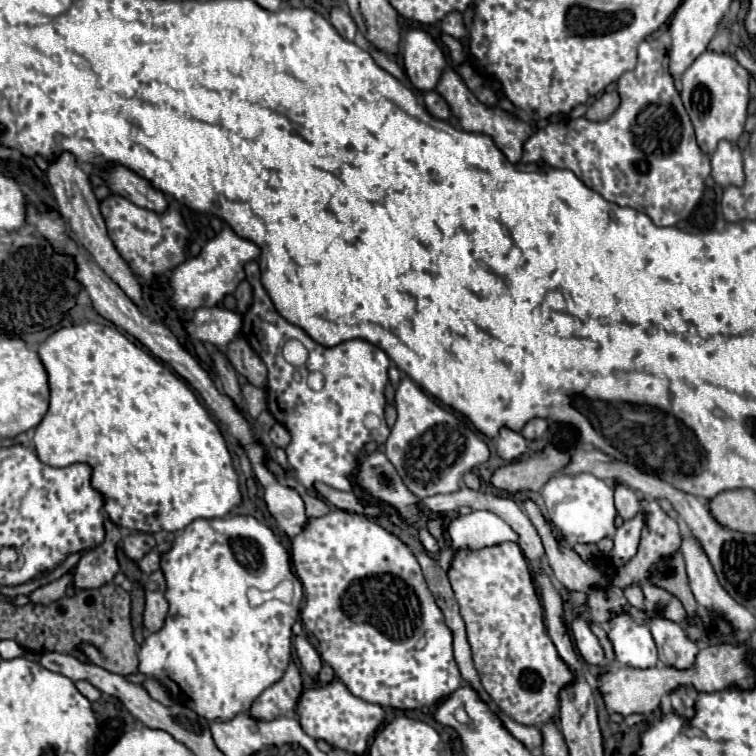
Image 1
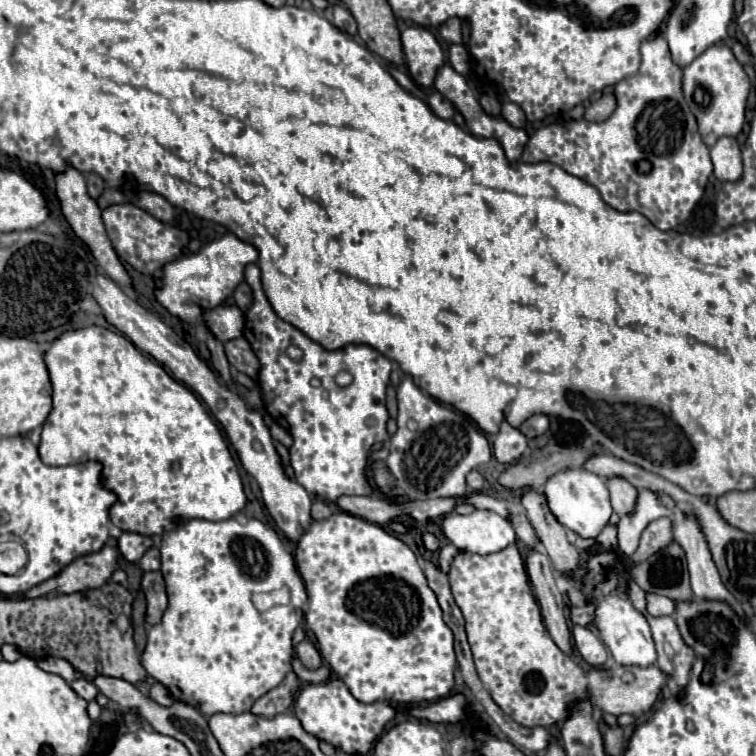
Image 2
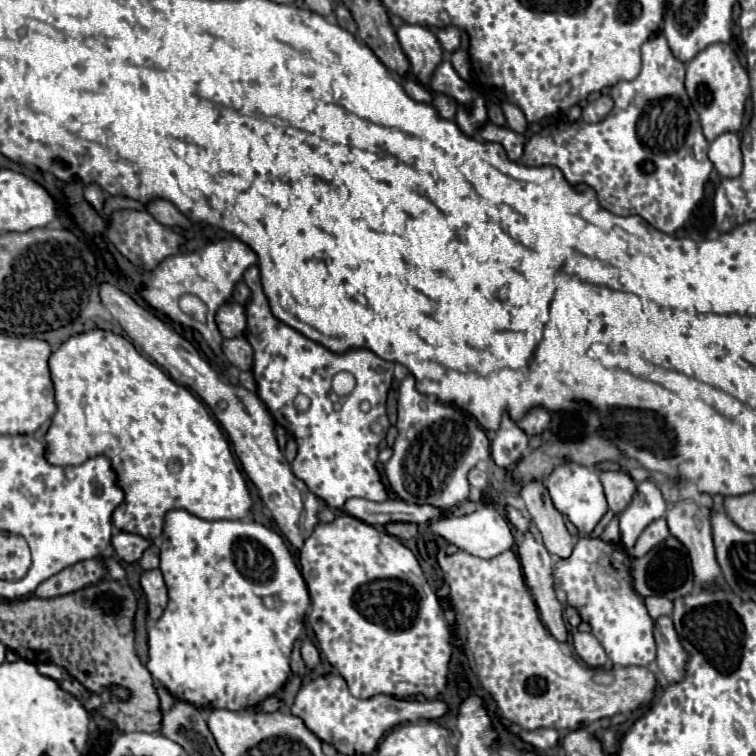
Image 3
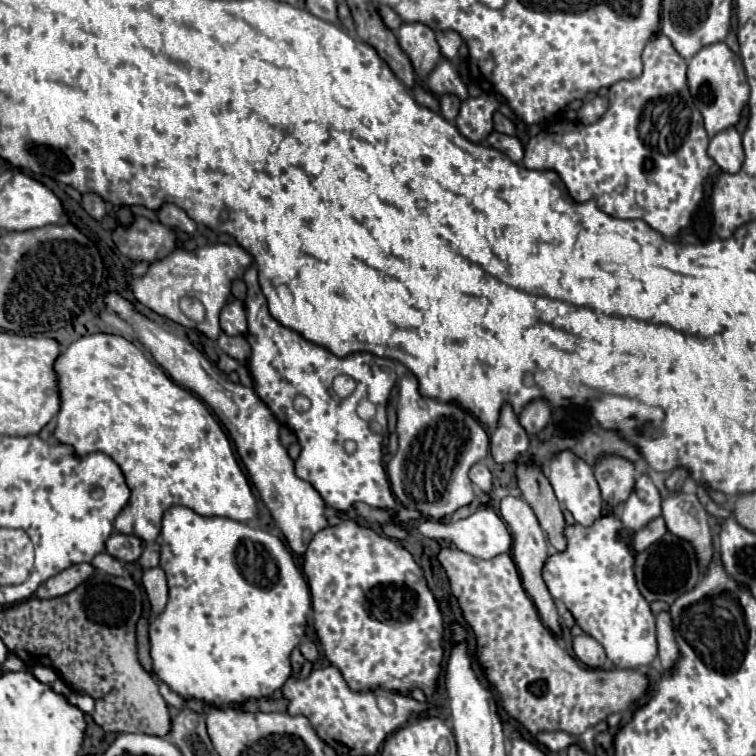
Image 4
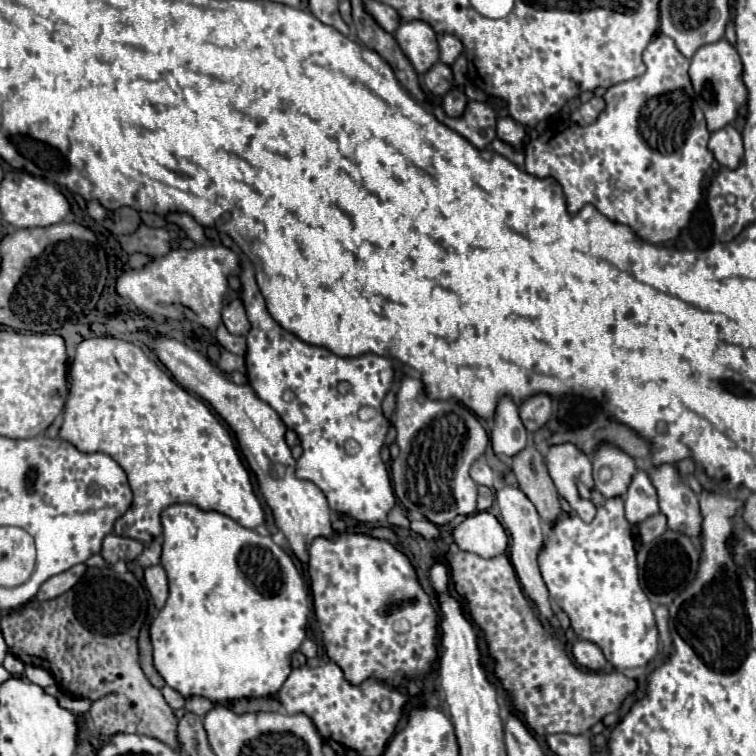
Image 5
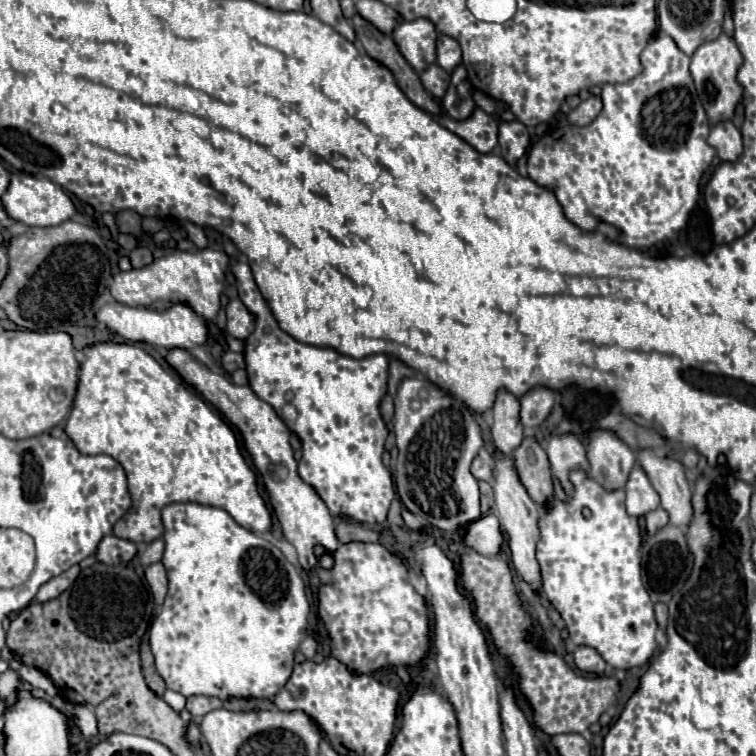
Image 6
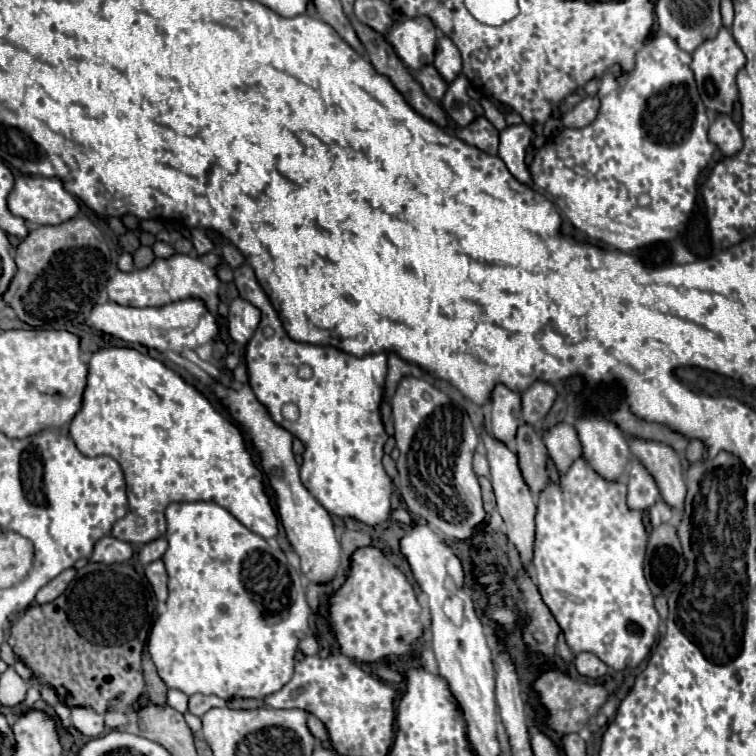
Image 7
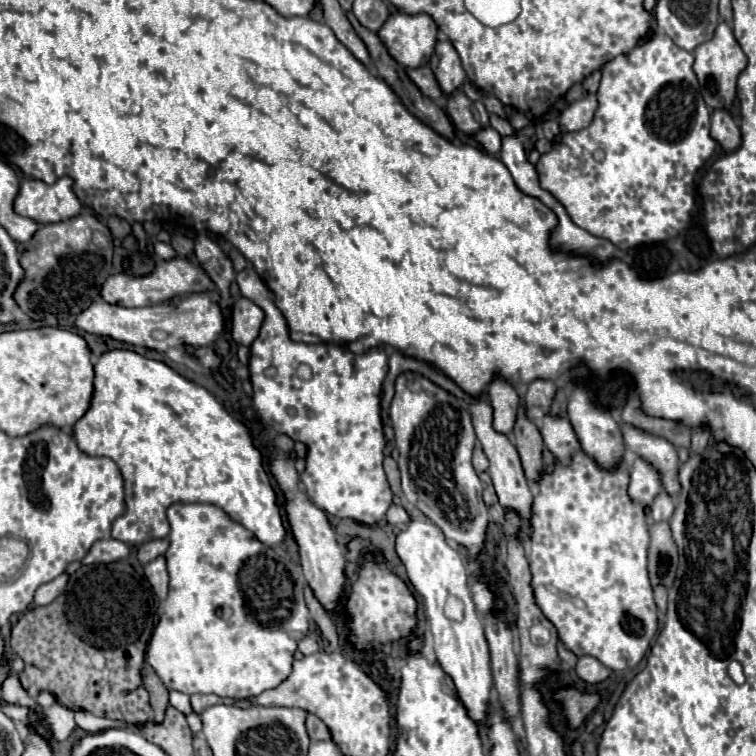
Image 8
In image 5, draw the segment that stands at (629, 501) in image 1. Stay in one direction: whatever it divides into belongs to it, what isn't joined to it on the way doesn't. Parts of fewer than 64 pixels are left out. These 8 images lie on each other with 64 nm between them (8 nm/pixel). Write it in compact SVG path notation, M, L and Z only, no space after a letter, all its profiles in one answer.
M602 444L592 458L594 482L600 494L606 498L624 496L636 472L634 460L612 444Z

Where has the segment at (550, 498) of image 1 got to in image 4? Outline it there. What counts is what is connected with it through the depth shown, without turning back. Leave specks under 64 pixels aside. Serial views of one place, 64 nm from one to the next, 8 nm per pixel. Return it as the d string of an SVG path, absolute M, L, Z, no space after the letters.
M560 452L550 462L548 470L550 472L544 472L544 476L550 480L558 502L574 516L574 520L578 524L592 526L594 520L600 518L600 514L602 514L602 496L600 496L598 482L594 478L594 470L584 460L578 460L578 456L574 456L572 452Z

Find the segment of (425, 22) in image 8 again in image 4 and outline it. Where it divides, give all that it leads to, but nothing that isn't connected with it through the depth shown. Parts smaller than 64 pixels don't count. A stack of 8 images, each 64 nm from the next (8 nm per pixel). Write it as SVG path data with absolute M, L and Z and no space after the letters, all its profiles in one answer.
M402 24L396 32L400 48L406 52L414 66L414 74L422 80L428 78L432 68L440 62L440 46L434 32L424 24Z

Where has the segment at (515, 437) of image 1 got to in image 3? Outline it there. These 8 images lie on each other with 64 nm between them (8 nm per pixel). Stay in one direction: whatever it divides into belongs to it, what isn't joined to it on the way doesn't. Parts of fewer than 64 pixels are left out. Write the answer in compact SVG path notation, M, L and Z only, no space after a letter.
M504 414L500 430L496 432L496 436L492 440L494 462L498 466L510 466L520 460L520 456L524 454L526 448L528 448L528 436L524 434L524 430L518 428L518 424L514 424L510 420L510 416Z

